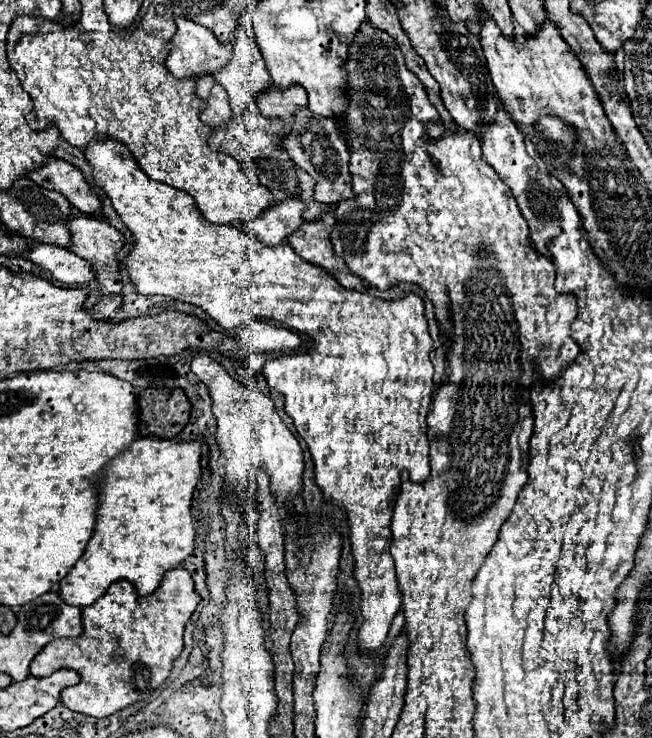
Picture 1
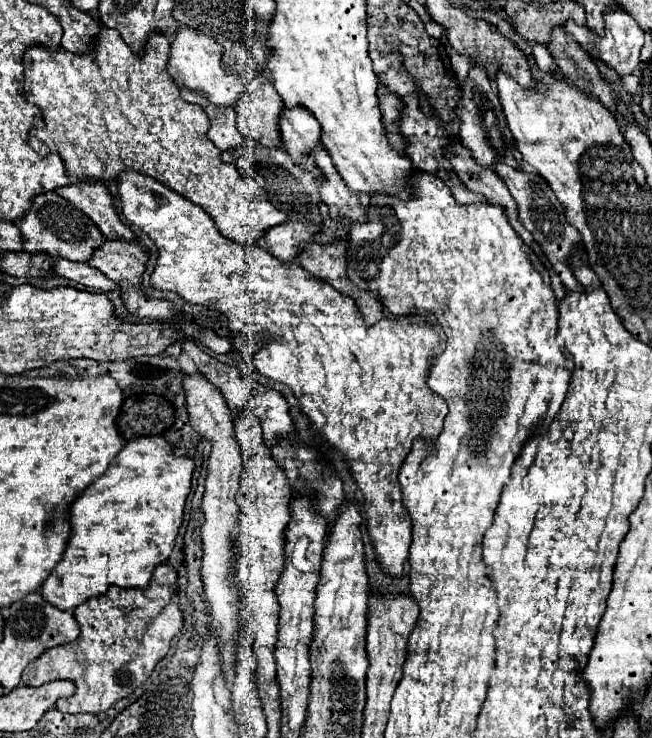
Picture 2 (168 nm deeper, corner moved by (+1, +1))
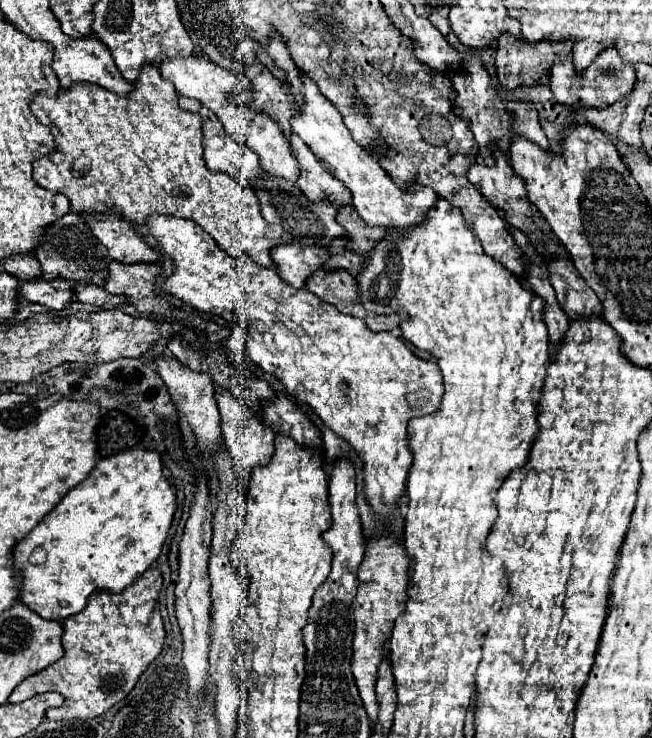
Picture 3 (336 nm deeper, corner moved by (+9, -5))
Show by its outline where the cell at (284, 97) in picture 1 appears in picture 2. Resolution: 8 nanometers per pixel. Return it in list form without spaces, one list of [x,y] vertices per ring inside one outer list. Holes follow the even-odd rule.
[[[284,109],[280,115],[280,135],[294,163],[300,163],[310,149],[322,145],[322,127],[306,109]]]

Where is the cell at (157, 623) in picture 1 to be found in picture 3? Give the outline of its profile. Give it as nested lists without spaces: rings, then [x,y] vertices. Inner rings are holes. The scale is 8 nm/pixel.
[[[150,567],[124,593],[94,593],[88,605],[74,617],[64,619],[64,657],[54,665],[26,677],[10,695],[10,703],[22,703],[36,693],[58,691],[64,695],[64,705],[48,709],[50,721],[62,719],[94,719],[124,699],[136,685],[146,667],[160,655],[166,629],[158,609],[162,575]]]

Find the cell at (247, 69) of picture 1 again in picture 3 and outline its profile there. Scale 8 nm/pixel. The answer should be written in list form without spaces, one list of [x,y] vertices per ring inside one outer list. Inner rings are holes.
[[[254,113],[246,139],[248,147],[258,153],[260,165],[266,173],[296,183],[298,163],[290,151],[288,141],[282,137],[282,129],[278,129],[278,125],[274,125],[266,113]]]

